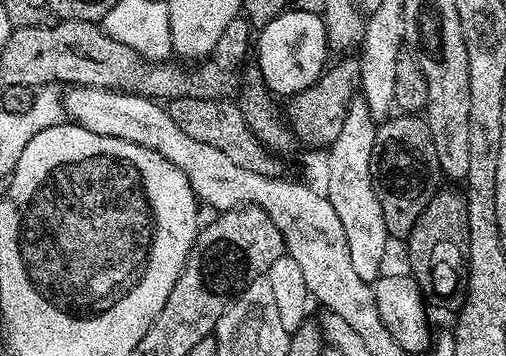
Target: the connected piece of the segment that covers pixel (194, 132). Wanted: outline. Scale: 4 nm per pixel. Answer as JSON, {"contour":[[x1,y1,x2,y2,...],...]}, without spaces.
{"contour":[[181,97,170,100,166,104,169,117,177,121,184,133,194,137,197,141,205,141,205,145,213,145,213,149,221,149,229,161,241,165,241,169,249,169,253,173,275,175,276,156,267,148,262,147,253,137,249,125,245,125,245,117,241,117,238,102,226,99,202,99,201,97]]}

